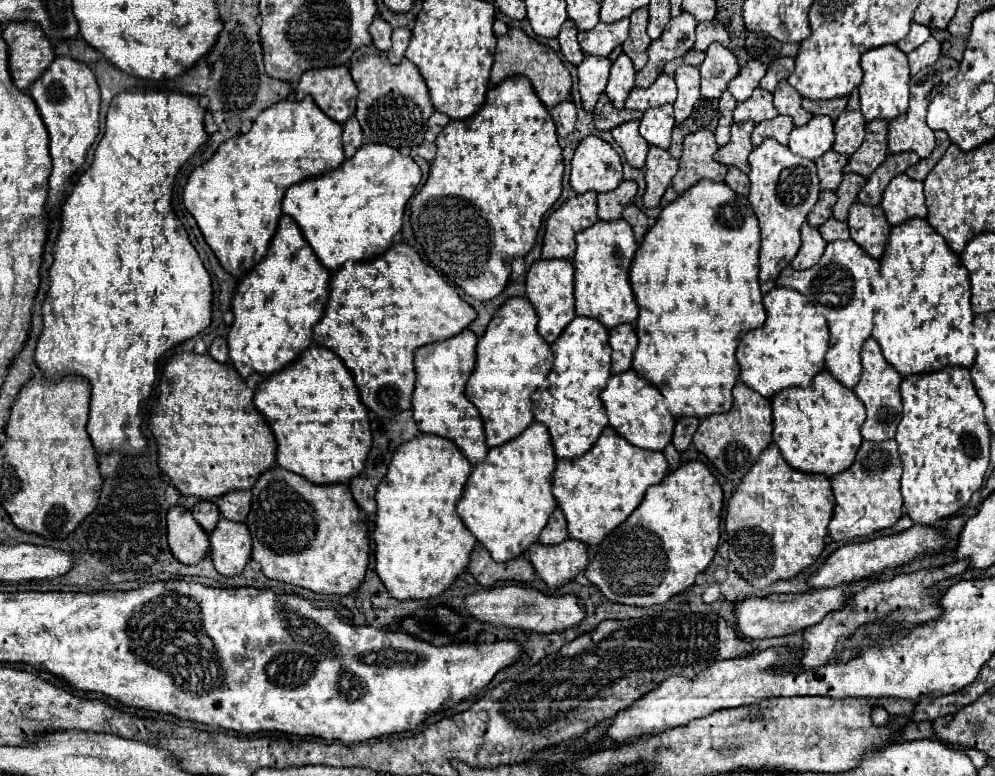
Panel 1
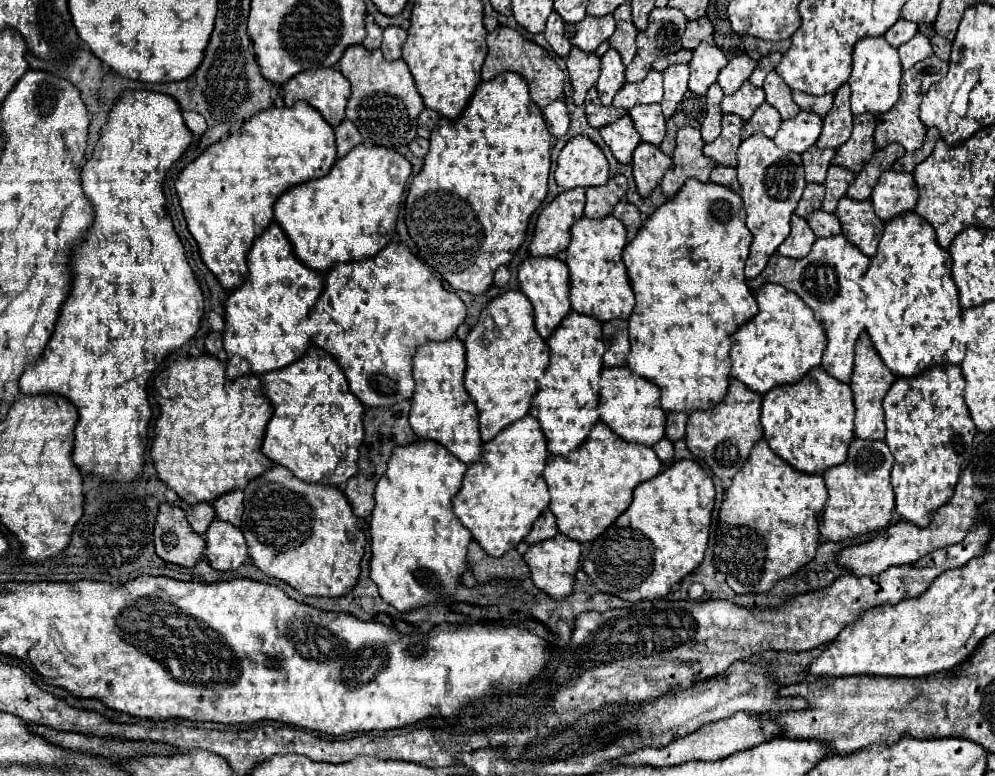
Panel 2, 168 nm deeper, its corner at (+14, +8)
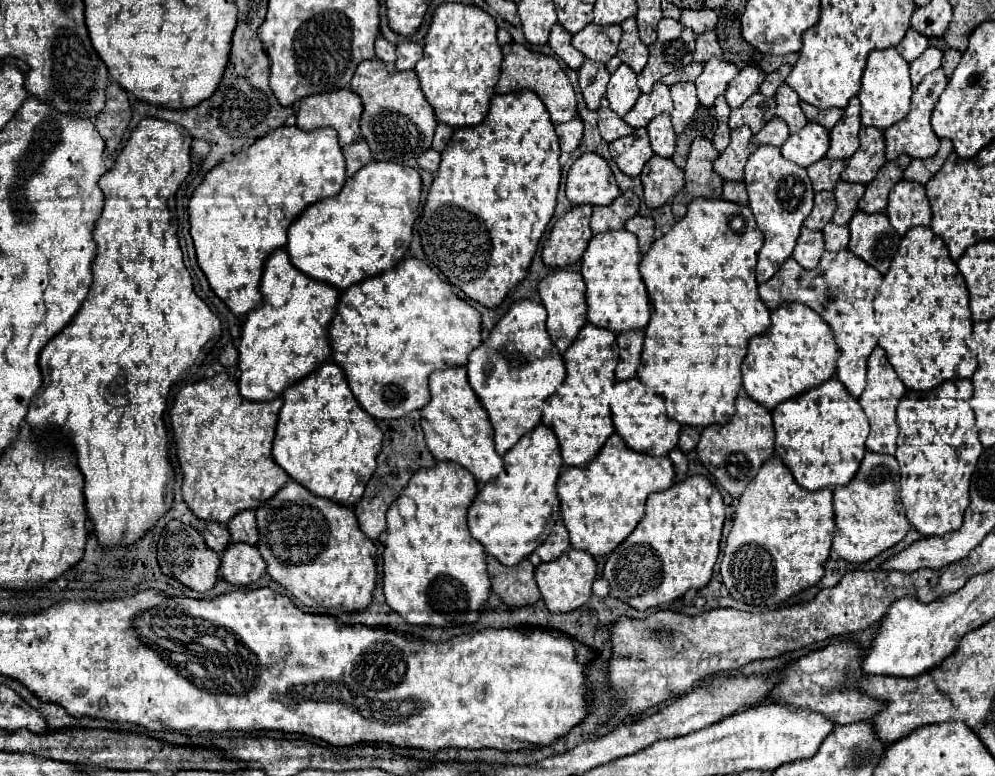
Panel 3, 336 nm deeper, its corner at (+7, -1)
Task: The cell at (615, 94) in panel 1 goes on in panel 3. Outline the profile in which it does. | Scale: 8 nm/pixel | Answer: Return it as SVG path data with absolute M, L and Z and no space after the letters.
M621 63L617 67L617 71L611 75L611 81L607 85L607 101L611 105L611 109L623 117L637 101L639 97L639 87L637 87L637 75L633 73L633 69L625 63Z

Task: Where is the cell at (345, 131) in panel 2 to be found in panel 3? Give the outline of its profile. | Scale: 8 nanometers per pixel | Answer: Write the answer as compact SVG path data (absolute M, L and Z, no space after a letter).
M359 137L359 141L355 141L353 145L343 149L345 161L347 161L347 175L355 175L363 165L367 165L371 161L371 153L367 147L367 141L363 137Z

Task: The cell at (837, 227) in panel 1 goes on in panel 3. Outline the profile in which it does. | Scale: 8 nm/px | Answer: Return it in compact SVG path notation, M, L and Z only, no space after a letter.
M829 221L823 227L823 241L825 241L825 249L829 249L829 251L847 249L849 227L837 227L833 221Z

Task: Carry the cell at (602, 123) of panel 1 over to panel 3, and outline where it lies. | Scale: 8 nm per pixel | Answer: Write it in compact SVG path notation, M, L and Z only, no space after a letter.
M605 97L601 99L601 107L599 107L597 113L599 113L599 121L597 121L599 123L599 133L607 143L611 143L611 141L615 141L623 135L629 135L633 131L633 127L629 127L621 117L617 117L609 109L609 103L607 103Z

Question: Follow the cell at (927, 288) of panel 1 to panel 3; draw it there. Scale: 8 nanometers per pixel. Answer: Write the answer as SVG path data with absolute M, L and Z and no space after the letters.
M913 227L909 229L899 249L891 261L887 275L883 277L883 285L879 287L873 299L873 315L877 325L877 345L885 349L889 363L893 365L895 373L901 377L903 385L913 391L929 391L937 387L941 381L971 377L977 361L971 355L971 311L969 311L969 293L961 271L957 269L955 261L949 257L949 249L937 237L931 227Z

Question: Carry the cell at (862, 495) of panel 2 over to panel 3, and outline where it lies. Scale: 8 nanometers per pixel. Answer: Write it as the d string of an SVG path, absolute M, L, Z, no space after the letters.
M867 451L859 465L855 477L833 491L833 509L835 509L835 535L833 551L851 563L863 563L879 555L881 551L899 543L909 531L909 521L899 499L899 465L893 455L883 455Z

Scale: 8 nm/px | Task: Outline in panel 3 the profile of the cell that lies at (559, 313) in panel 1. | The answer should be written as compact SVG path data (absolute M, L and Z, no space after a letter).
M555 269L547 277L539 281L539 297L543 307L547 309L547 331L553 345L563 353L573 339L577 337L579 329L587 323L587 305L585 305L585 285L579 273L567 269Z

